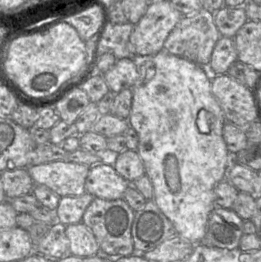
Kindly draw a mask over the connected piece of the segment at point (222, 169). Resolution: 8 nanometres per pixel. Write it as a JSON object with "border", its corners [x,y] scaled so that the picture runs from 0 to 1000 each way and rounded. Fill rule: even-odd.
{"border":[[[617,195],[571,221],[548,221],[529,237],[529,302],[506,328],[506,397],[502,424],[490,447],[494,481],[506,485],[529,511],[525,584],[533,588],[548,630],[556,637],[556,664],[575,683],[586,710],[586,767],[617,809],[659,847],[674,893],[720,916],[739,931],[782,924],[793,847],[805,813],[824,794],[824,737],[828,706],[866,683],[874,653],[874,592],[877,573],[854,531],[854,481],[862,473],[862,447],[843,412],[828,374],[812,359],[808,309],[831,290],[801,267],[797,256],[774,256],[709,221],[693,221],[632,195]]]}

